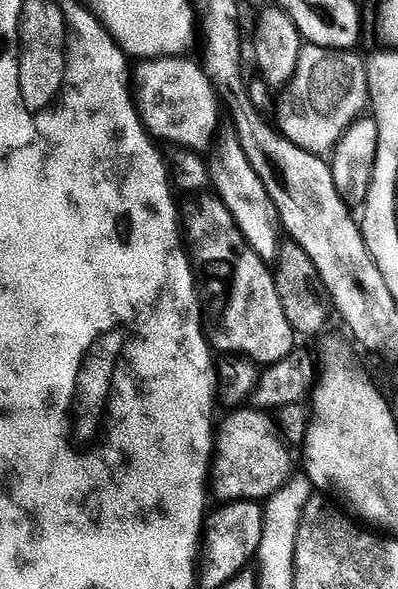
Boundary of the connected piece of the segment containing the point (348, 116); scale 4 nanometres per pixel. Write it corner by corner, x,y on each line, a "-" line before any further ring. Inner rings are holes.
307,44
299,52
295,73
289,90
294,135
304,150
326,157
372,103
367,61
362,55
359,57
357,53
347,52
343,48
323,49

